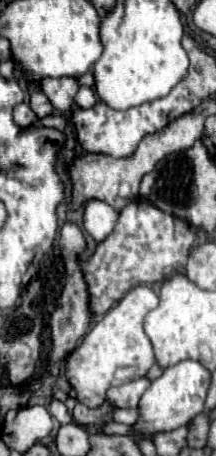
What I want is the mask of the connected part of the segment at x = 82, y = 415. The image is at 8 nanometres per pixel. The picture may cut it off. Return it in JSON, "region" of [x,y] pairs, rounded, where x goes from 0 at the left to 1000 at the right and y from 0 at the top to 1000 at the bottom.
{"region":[[[486,877],[458,895],[403,895],[384,886],[356,886],[338,899],[338,917],[347,917],[356,934],[403,939],[403,947],[421,956],[440,956],[440,952],[477,947],[468,939],[495,925],[523,925],[523,899],[532,899],[532,890],[505,877]]]}

